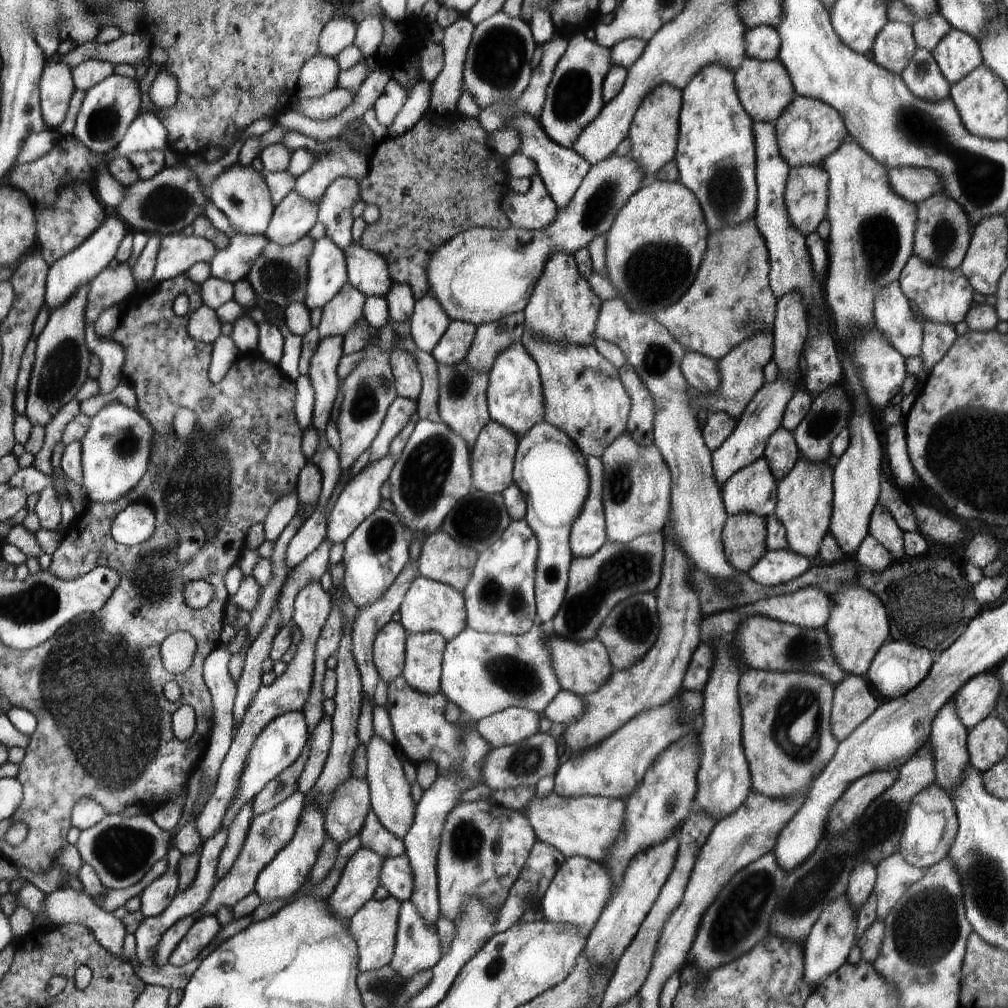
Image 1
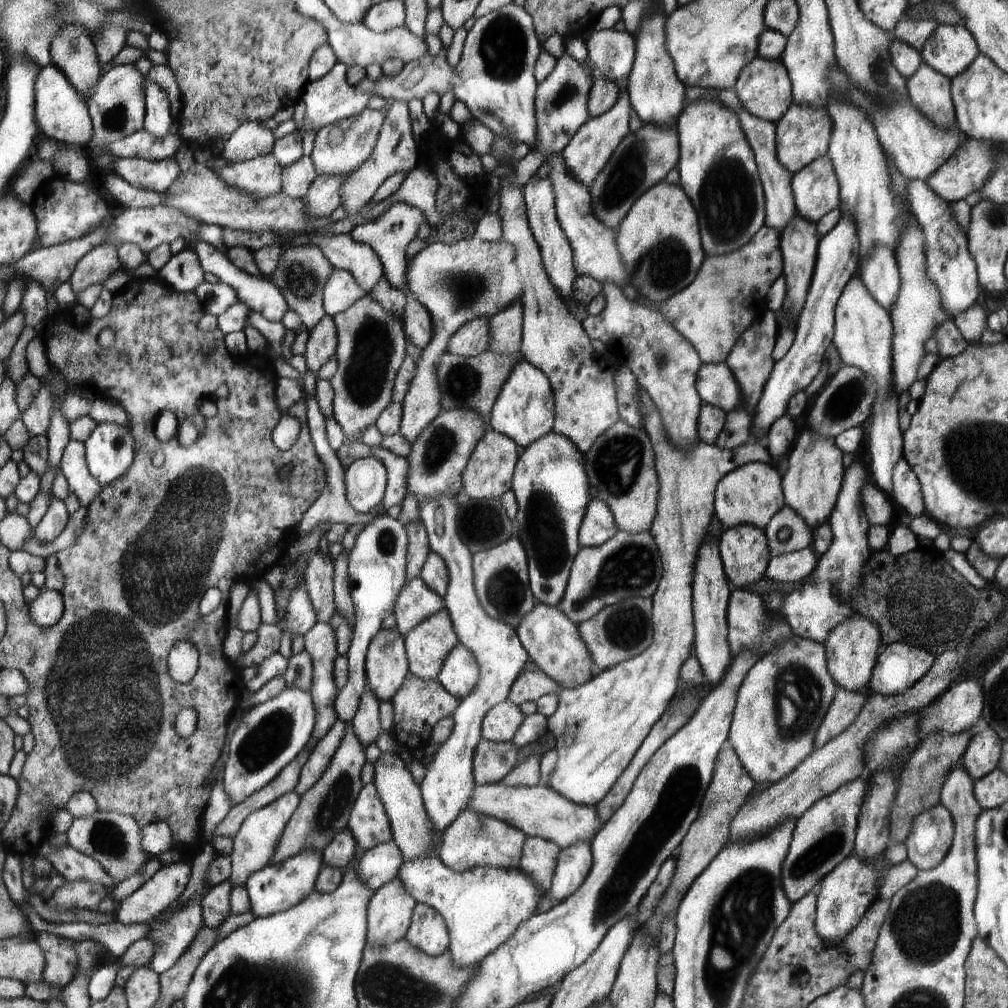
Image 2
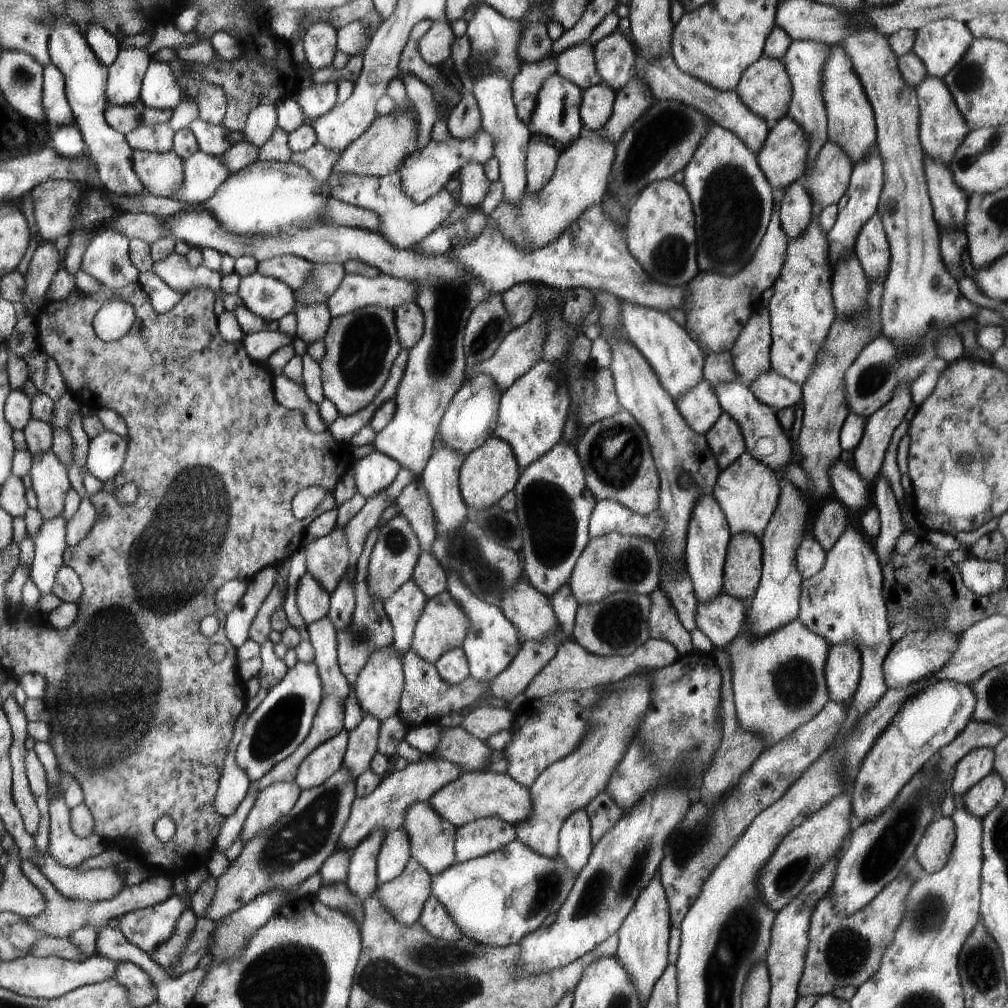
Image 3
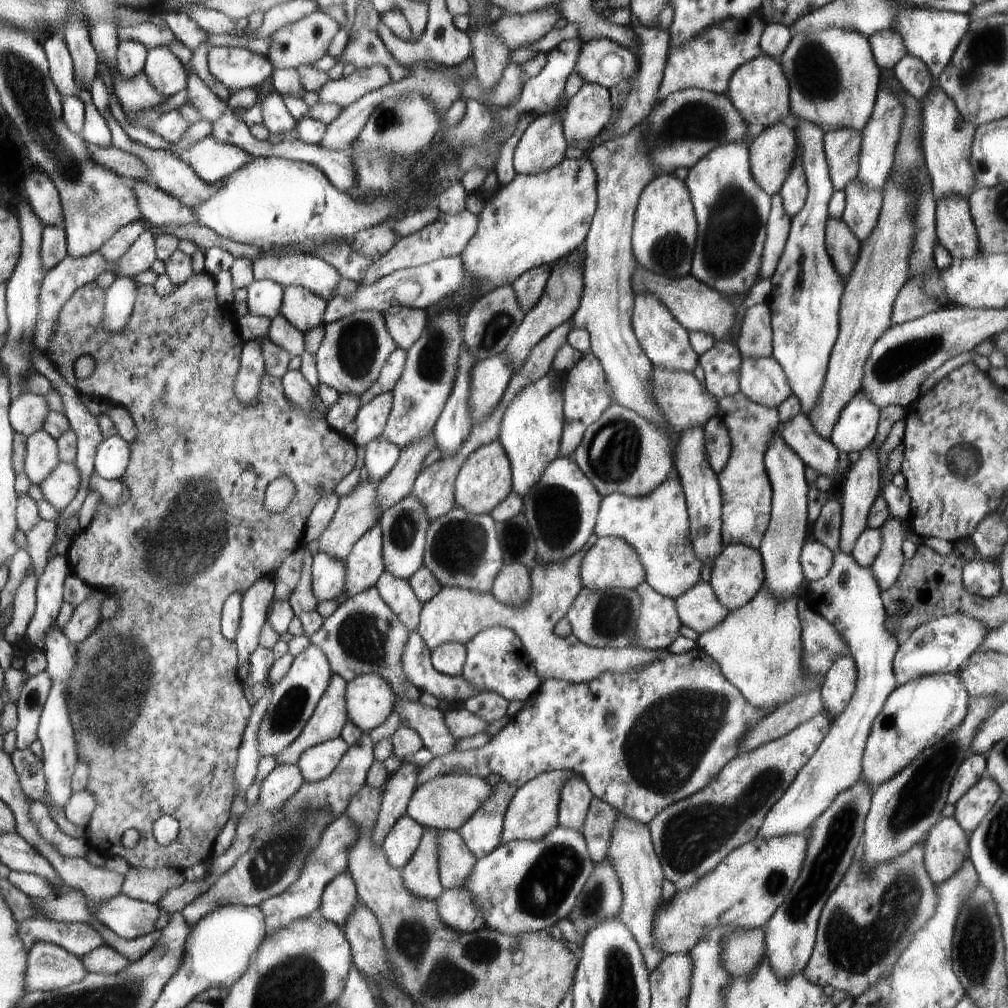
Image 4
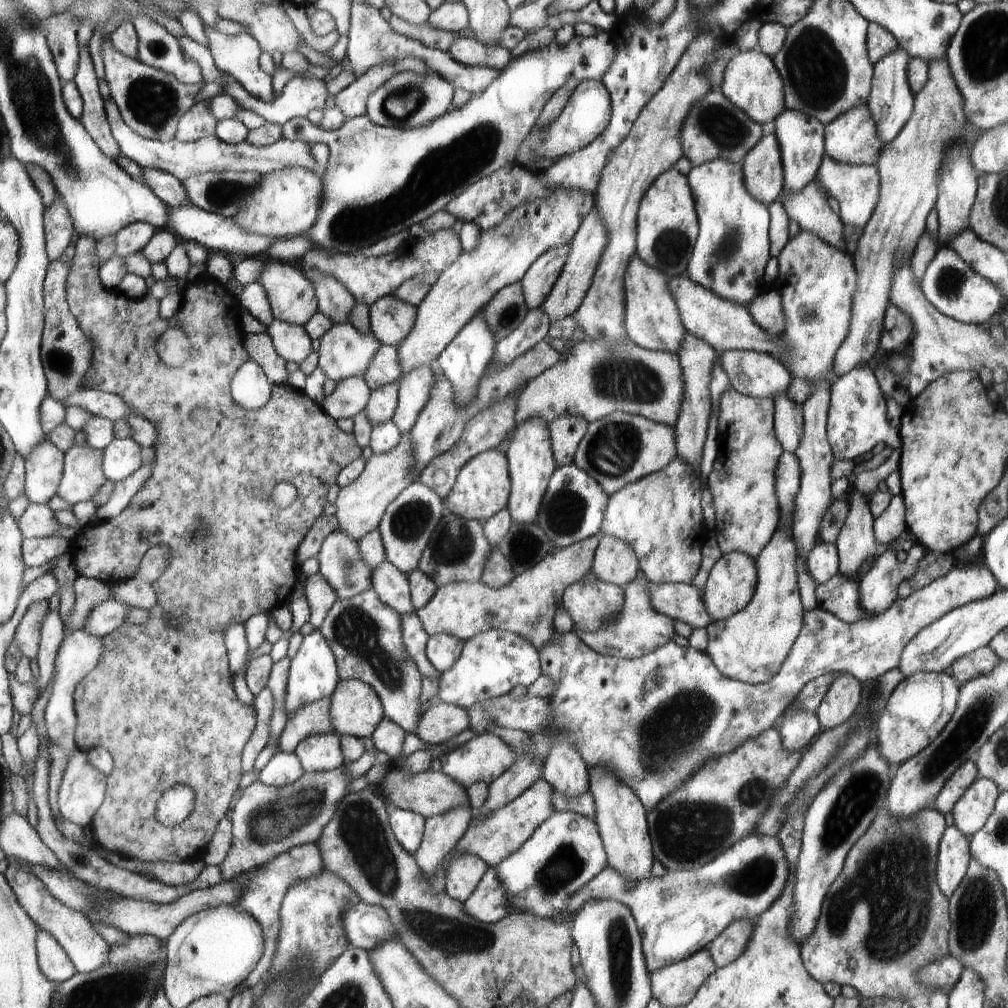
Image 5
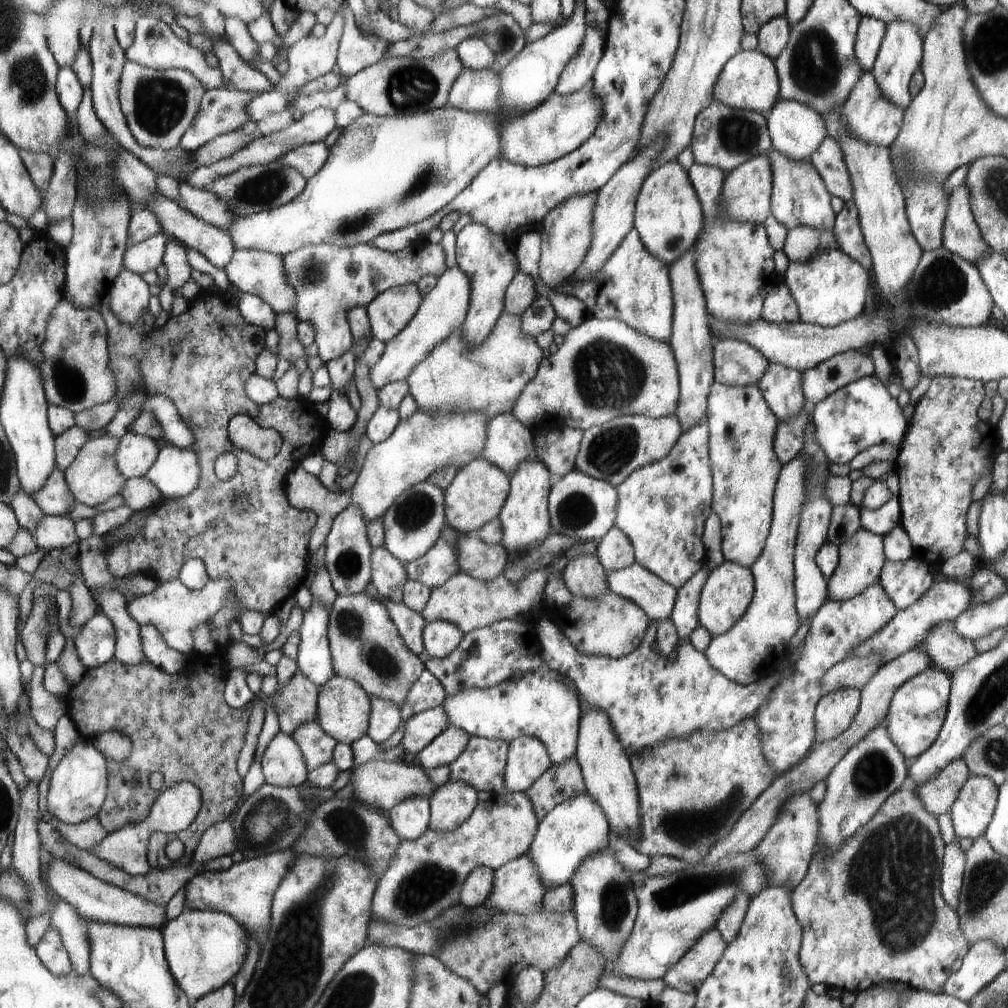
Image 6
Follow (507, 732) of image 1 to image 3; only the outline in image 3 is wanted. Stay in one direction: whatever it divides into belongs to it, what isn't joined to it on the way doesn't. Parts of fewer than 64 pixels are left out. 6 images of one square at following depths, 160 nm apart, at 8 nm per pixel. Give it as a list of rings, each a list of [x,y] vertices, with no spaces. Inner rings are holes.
[[[478,706],[469,713],[465,712],[460,727],[469,735],[485,741],[499,730],[510,730],[512,724],[516,723],[514,718],[514,712],[506,708]]]

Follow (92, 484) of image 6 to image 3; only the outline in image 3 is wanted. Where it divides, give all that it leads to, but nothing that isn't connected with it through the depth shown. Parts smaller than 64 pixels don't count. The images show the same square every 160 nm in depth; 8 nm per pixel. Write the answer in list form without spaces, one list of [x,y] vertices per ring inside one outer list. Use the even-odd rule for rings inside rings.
[[[51,451],[42,457],[33,457],[31,476],[39,496],[39,509],[47,521],[56,520],[66,510],[68,494],[74,487],[67,467],[58,455]]]

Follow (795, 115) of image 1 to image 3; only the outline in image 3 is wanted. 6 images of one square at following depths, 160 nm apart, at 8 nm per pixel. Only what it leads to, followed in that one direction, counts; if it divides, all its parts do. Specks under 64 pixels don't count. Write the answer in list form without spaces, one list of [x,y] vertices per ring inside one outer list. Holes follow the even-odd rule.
[[[791,116],[783,118],[769,130],[764,147],[757,152],[759,167],[771,183],[772,190],[786,189],[794,181],[801,180],[807,168],[807,152],[811,143],[803,127]]]

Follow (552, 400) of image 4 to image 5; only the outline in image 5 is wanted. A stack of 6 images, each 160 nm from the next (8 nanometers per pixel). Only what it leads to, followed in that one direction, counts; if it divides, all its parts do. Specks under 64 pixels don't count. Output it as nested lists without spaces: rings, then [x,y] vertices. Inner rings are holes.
[[[540,419],[516,425],[515,433],[507,448],[507,462],[510,464],[511,494],[506,508],[513,523],[536,524],[541,512],[541,503],[547,494],[550,476],[554,474],[554,451],[548,436],[547,424]]]

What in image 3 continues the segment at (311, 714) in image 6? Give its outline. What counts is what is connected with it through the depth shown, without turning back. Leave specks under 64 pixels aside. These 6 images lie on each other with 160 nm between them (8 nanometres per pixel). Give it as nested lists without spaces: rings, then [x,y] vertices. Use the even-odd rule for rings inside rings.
[[[328,615],[307,624],[309,641],[307,646],[315,650],[314,662],[322,683],[321,701],[316,713],[312,719],[308,736],[300,743],[292,755],[287,756],[282,762],[275,764],[260,780],[259,792],[268,785],[278,781],[294,781],[298,774],[299,766],[304,758],[310,754],[317,746],[324,744],[330,737],[336,736],[344,729],[343,718],[346,716],[346,702],[349,694],[352,692],[352,684],[347,681],[345,674],[341,670],[338,661],[338,632]]]

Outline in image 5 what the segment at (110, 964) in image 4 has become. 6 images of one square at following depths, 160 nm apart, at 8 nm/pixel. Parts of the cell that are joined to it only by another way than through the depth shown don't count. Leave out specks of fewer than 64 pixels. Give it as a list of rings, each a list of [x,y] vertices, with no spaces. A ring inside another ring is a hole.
[[[11,857],[6,875],[28,914],[39,923],[40,930],[53,934],[60,941],[80,973],[94,972],[109,962],[111,944],[100,934],[90,916],[58,900],[27,860]]]

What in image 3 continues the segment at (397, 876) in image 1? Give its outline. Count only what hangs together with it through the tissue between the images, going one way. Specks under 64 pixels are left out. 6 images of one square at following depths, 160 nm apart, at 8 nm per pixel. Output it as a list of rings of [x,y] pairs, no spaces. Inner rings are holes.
[[[516,839],[495,853],[456,862],[444,873],[432,876],[432,897],[436,897],[447,908],[453,921],[461,928],[463,936],[485,945],[505,947],[519,944],[524,937],[542,927],[546,916],[558,913],[565,904],[576,877],[577,872],[559,854],[555,858],[544,856]]]

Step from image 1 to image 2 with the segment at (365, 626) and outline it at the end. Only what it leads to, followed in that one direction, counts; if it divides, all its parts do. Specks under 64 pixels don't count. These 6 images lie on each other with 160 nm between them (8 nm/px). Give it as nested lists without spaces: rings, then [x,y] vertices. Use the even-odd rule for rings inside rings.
[[[421,520],[410,521],[406,527],[407,535],[410,539],[410,547],[407,553],[407,574],[409,581],[411,578],[419,576],[420,570],[422,570],[431,548],[425,526]],[[367,681],[365,682],[365,691],[360,699],[357,713],[351,720],[351,727],[364,750],[372,743],[375,743],[381,733],[379,700],[372,692]]]

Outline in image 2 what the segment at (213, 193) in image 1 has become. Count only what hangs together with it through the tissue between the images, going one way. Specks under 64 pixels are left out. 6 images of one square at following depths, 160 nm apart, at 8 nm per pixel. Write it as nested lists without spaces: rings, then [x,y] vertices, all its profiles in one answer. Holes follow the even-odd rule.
[[[272,153],[238,161],[226,165],[223,169],[213,167],[212,170],[227,183],[236,185],[242,192],[253,194],[254,198],[277,195],[283,186],[283,166]]]

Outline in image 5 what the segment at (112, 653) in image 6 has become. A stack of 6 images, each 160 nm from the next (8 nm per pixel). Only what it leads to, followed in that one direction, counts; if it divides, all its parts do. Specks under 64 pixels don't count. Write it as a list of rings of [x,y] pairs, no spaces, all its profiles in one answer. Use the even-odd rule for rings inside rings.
[[[80,629],[68,635],[62,643],[56,663],[56,676],[52,694],[47,704],[45,720],[47,721],[47,730],[50,736],[60,743],[65,749],[73,752],[78,749],[77,744],[77,724],[78,715],[76,706],[74,706],[74,694],[79,685],[84,685],[87,676],[90,676],[96,667],[100,664],[104,653],[106,652],[106,643],[104,638],[90,632],[88,629]]]

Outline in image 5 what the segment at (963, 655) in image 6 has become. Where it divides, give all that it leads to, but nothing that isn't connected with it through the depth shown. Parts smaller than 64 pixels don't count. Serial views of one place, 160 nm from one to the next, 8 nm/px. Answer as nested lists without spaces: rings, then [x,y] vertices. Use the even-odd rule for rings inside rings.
[[[990,645],[983,646],[960,657],[952,666],[950,674],[954,676],[961,685],[979,674],[991,673],[998,666],[1000,659],[996,656]]]

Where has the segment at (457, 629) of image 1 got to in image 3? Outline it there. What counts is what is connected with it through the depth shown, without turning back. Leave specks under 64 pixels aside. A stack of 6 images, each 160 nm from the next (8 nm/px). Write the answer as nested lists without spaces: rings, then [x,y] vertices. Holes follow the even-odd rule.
[[[411,579],[383,602],[394,627],[394,649],[400,659],[413,645],[415,629],[426,608],[427,600],[427,595]]]

